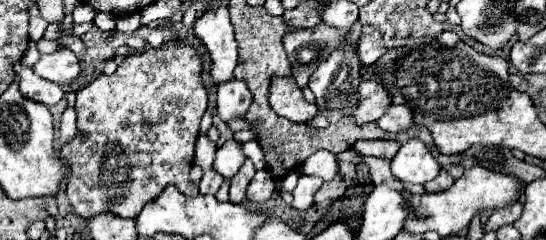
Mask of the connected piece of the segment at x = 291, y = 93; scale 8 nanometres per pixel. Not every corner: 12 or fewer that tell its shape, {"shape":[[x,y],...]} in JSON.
{"shape":[[273,78],[269,102],[291,122],[309,122],[317,106],[295,78]]}

